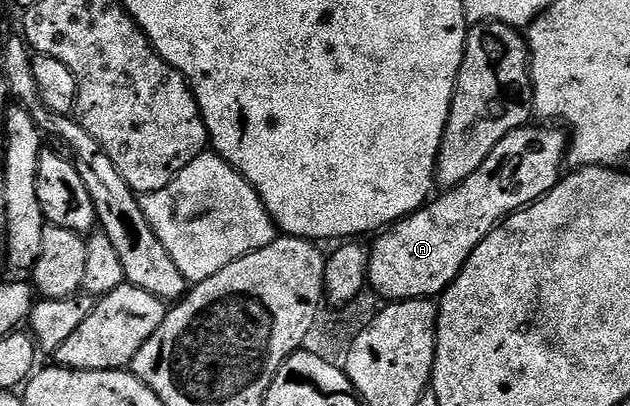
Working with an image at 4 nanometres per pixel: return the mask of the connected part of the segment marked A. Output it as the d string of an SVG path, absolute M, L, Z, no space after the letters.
M524 127L509 131L493 151L489 151L489 159L456 185L455 188L440 192L434 199L428 200L423 208L395 222L386 231L380 232L370 242L367 254L367 279L370 288L374 289L384 302L417 301L435 299L449 288L457 279L457 275L465 267L469 255L490 235L491 230L501 221L512 217L517 210L526 209L534 201L539 201L554 187L565 173L568 138L558 133L558 128L531 129Z

